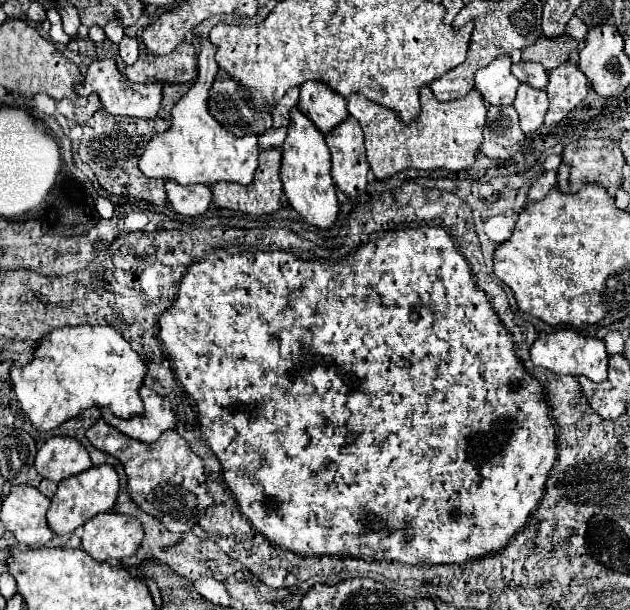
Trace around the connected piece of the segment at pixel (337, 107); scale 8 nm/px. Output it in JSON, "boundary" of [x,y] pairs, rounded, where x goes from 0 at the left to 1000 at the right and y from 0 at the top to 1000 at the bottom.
{"boundary":[[[500,133],[478,139],[475,179],[500,202],[510,218],[525,215],[532,205],[554,192],[548,159],[541,159],[535,149],[525,149],[525,143],[516,136]]]}

